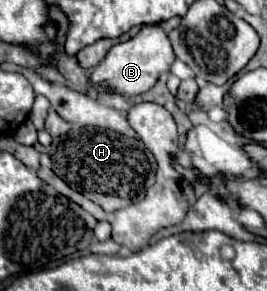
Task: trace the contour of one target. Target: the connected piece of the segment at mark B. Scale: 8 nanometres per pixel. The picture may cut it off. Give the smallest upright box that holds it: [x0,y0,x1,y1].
[91,25,175,97]

